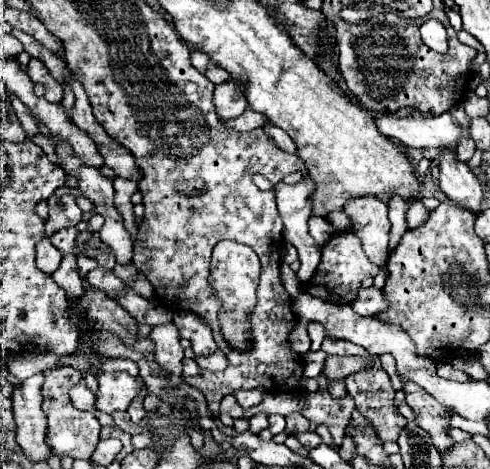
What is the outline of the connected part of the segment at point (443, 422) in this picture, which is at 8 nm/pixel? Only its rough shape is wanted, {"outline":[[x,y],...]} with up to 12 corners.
{"outline":[[402,380],[406,404],[440,452],[446,436],[450,412],[418,384]]}

